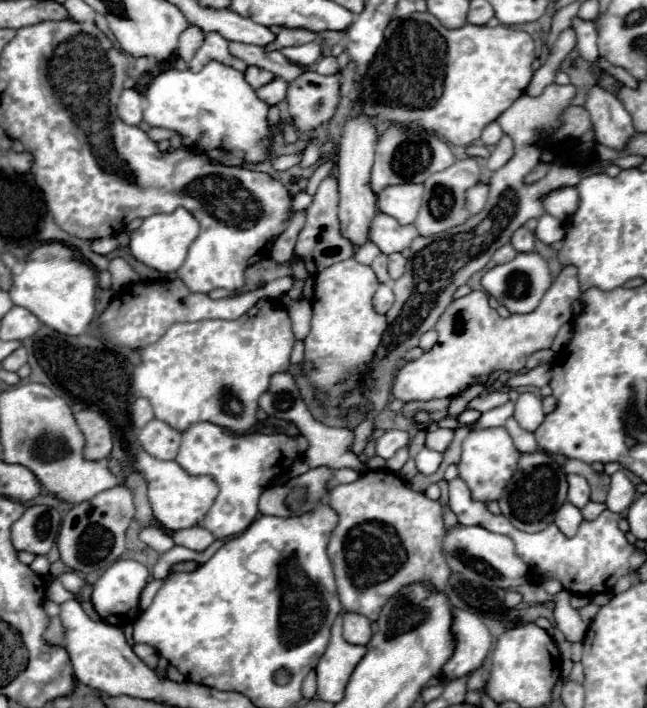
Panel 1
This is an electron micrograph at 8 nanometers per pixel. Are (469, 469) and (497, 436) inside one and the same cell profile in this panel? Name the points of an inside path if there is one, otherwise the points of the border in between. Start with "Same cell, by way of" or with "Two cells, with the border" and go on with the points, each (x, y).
Same cell, by way of (485, 454)

